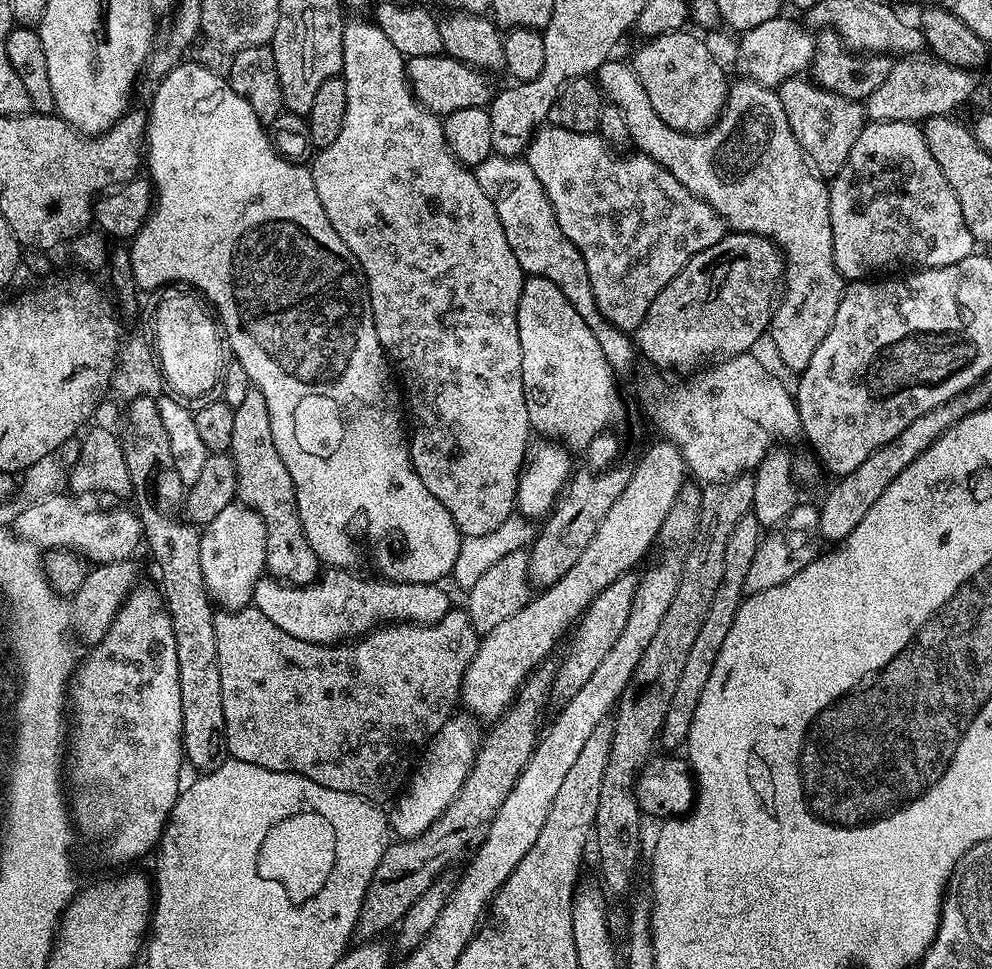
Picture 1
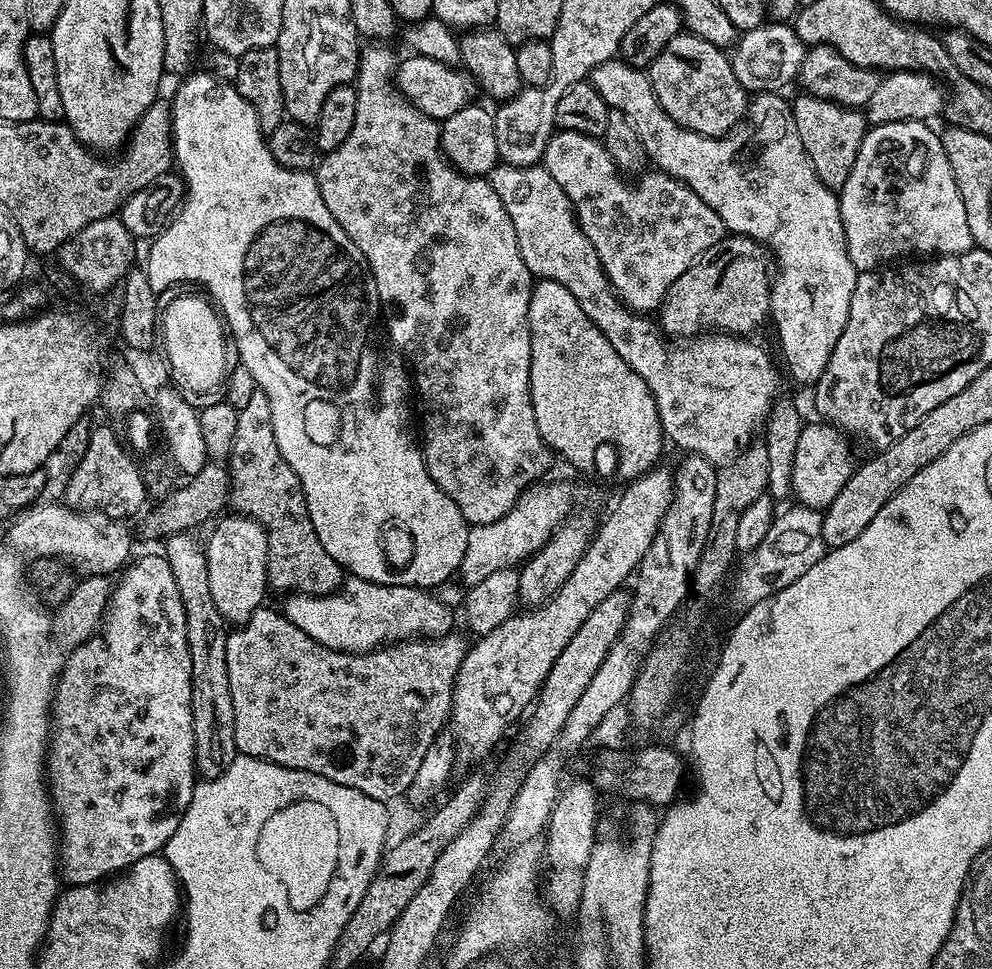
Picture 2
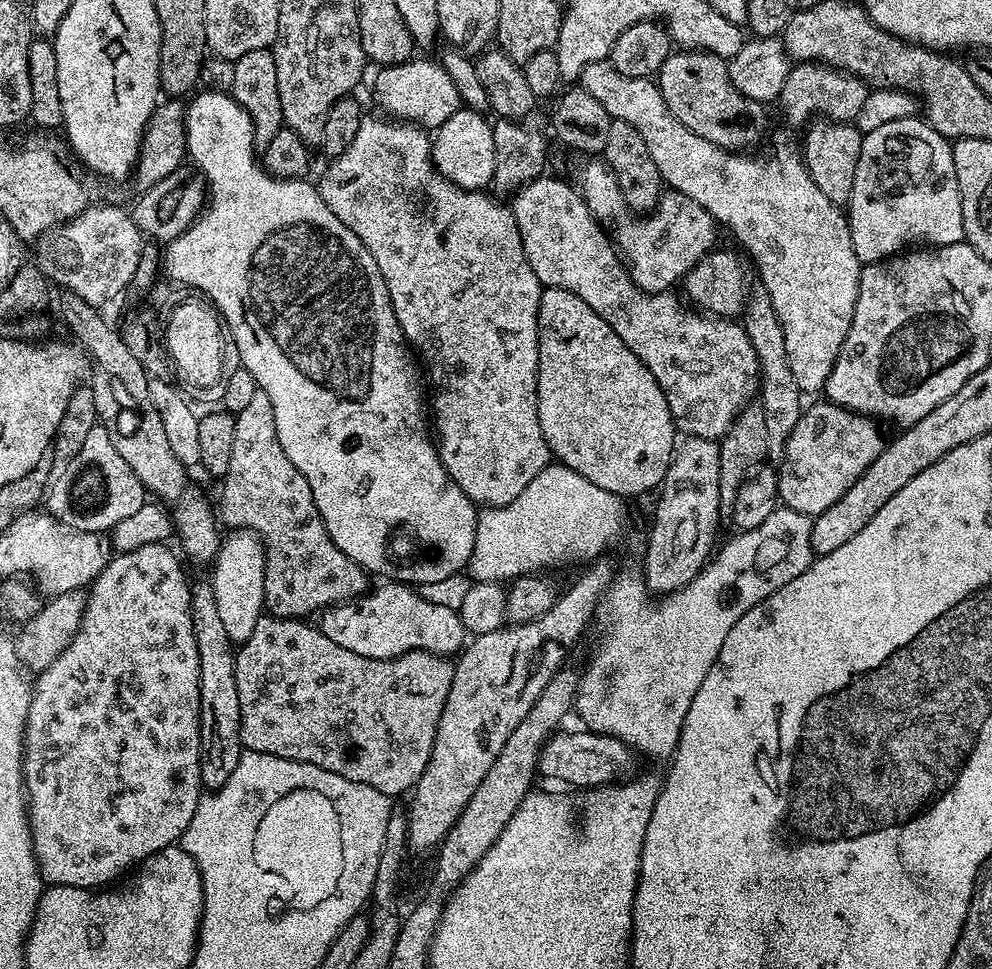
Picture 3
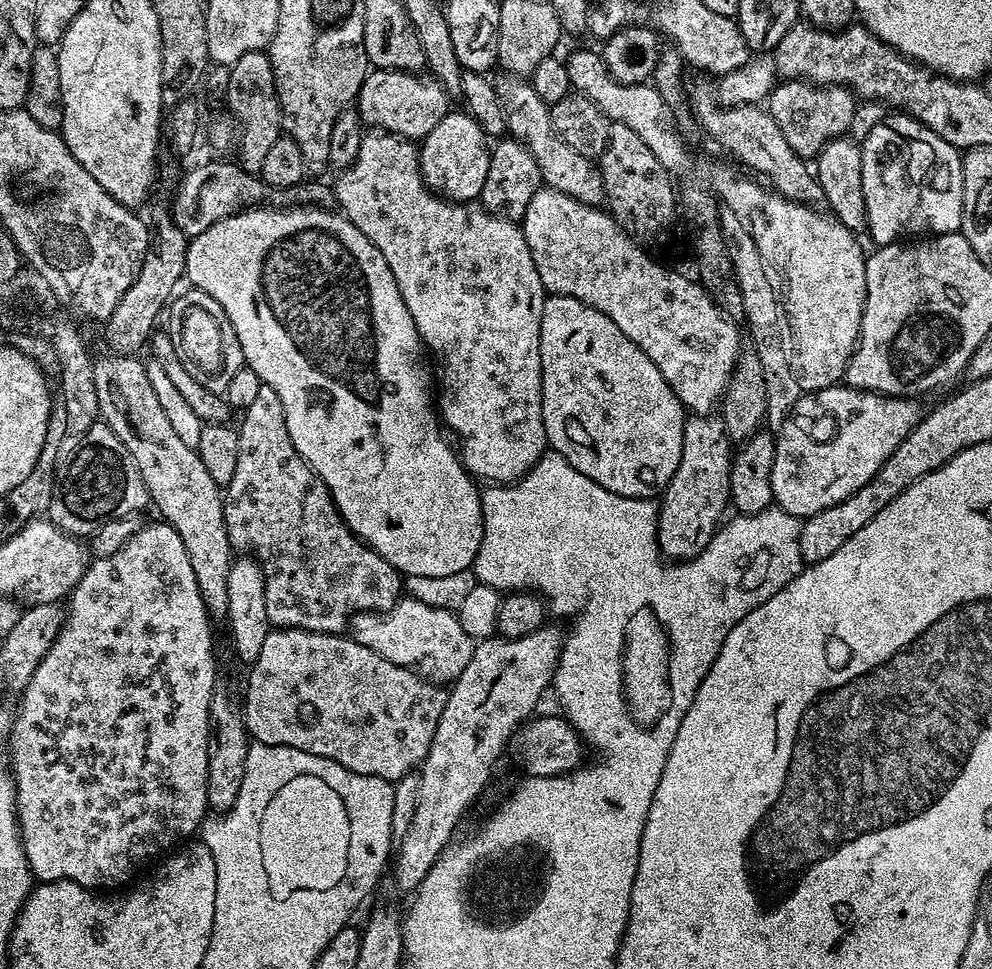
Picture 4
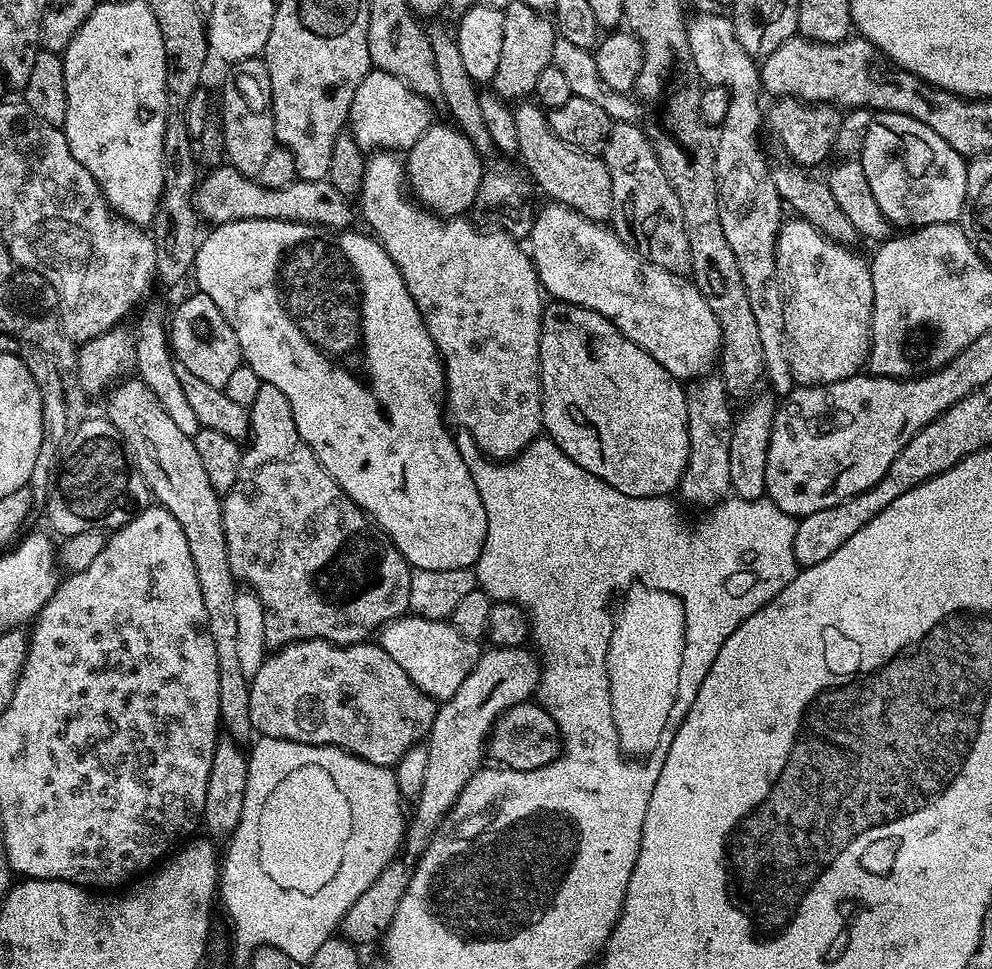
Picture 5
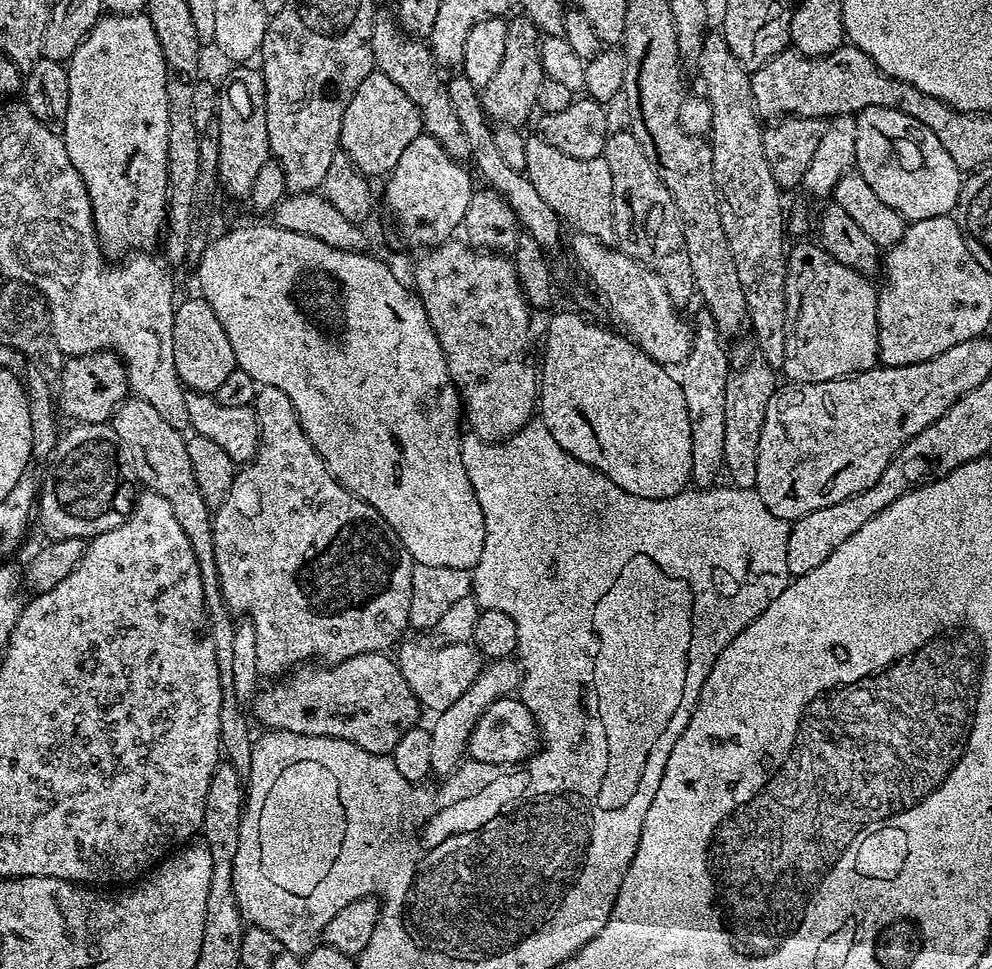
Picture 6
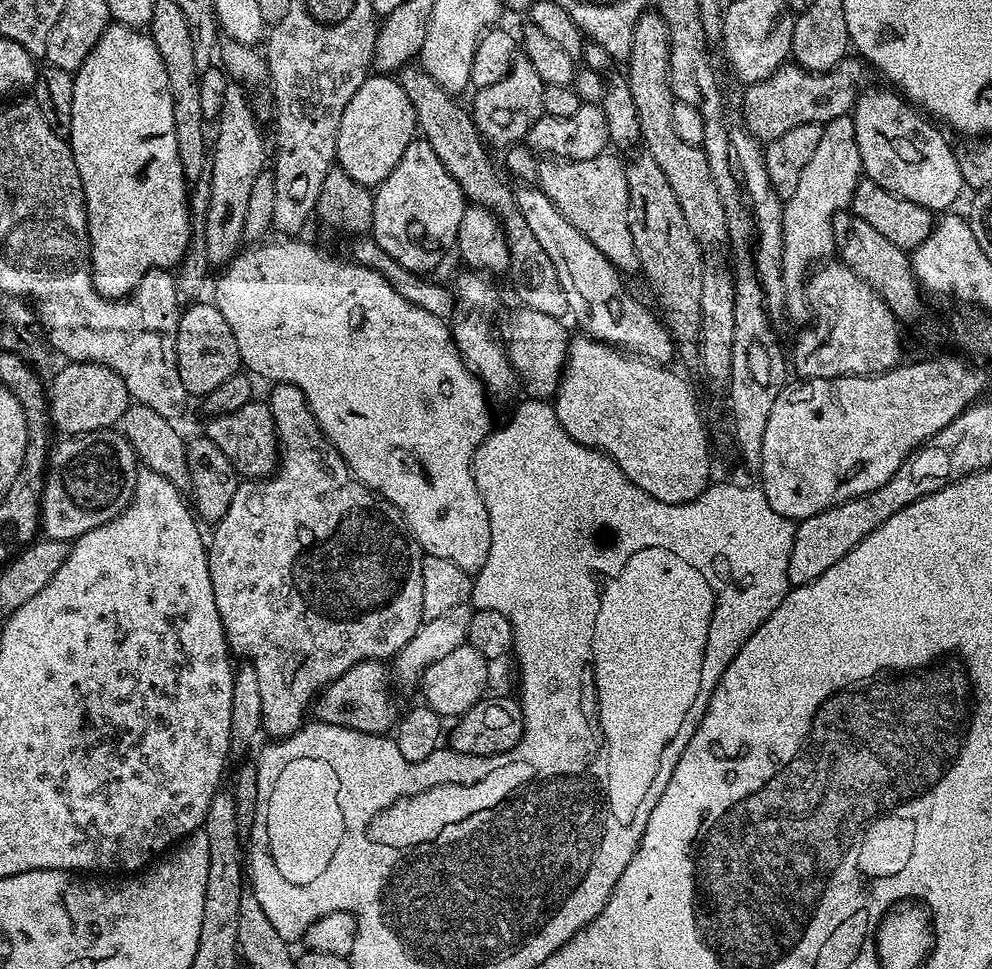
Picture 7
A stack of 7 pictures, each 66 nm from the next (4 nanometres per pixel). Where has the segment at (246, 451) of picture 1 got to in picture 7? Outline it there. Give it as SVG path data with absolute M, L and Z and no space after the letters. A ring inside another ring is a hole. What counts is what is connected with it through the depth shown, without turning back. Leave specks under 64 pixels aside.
M276 384L272 397L266 403L272 409L273 421L276 423L276 438L279 441L279 463L275 472L265 479L245 479L234 494L234 502L230 502L230 510L211 529L212 540L207 545L208 570L210 582L214 586L214 602L218 606L220 621L224 623L224 636L228 647L237 657L243 658L254 666L254 674L258 674L258 690L262 693L262 728L269 737L283 738L293 736L299 728L303 728L306 717L313 707L314 701L329 684L346 674L354 666L367 660L381 662L395 657L396 653L414 638L423 618L423 580L422 566L425 553L420 551L420 543L408 531L408 524L399 510L383 496L361 484L348 469L348 463L340 457L338 450L324 437L324 432L316 424L312 410L304 397L304 392L293 384Z

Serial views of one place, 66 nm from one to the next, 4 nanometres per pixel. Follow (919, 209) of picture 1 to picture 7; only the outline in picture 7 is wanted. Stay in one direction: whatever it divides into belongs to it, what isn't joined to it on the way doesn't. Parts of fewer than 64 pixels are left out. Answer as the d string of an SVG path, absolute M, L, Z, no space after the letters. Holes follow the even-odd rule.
M865 87L860 97L856 99L855 108L850 113L858 142L858 154L862 158L864 167L863 175L873 180L878 186L902 197L903 200L929 208L933 214L940 214L951 209L948 207L959 198L960 191L965 191L966 188L964 175L960 173L960 163L956 160L954 148L948 145L947 138L939 132L941 129L931 119L921 115L903 96L887 87L884 88Z

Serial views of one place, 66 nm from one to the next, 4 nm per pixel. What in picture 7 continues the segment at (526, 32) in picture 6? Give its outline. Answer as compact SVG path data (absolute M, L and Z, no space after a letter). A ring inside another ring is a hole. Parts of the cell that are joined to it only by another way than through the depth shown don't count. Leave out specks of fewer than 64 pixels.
M517 58L510 66L506 78L494 82L494 86L475 89L470 111L472 121L476 123L476 129L484 137L489 145L504 144L511 146L521 143L527 137L530 126L538 122L538 118L544 115L542 106L542 94L545 84L542 78L538 78L538 70L527 58Z

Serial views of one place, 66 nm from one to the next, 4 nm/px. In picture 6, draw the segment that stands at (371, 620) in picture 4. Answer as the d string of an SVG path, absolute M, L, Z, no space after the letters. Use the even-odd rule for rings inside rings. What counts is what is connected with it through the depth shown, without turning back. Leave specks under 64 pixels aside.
M407 640L399 645L394 659L400 665L410 690L414 690L414 694L420 700L421 709L428 711L429 708L432 714L445 712L447 708L454 706L454 702L458 702L458 698L462 698L462 694L466 694L466 690L474 686L480 671L484 669L485 657L480 655L476 645L471 642L467 644L444 642L439 645L441 648L431 652L426 641Z

